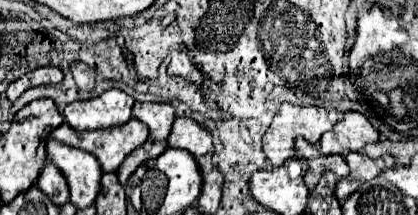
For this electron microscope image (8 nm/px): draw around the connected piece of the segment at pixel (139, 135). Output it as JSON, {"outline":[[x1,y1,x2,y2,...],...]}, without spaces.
{"outline":[[131,118,123,126,115,126,111,130,93,130,93,132,71,130,71,126,63,122,59,128,53,130,51,136,63,144,95,154,97,160,101,162,103,172,115,172,135,148,145,144,149,128,137,118]]}

